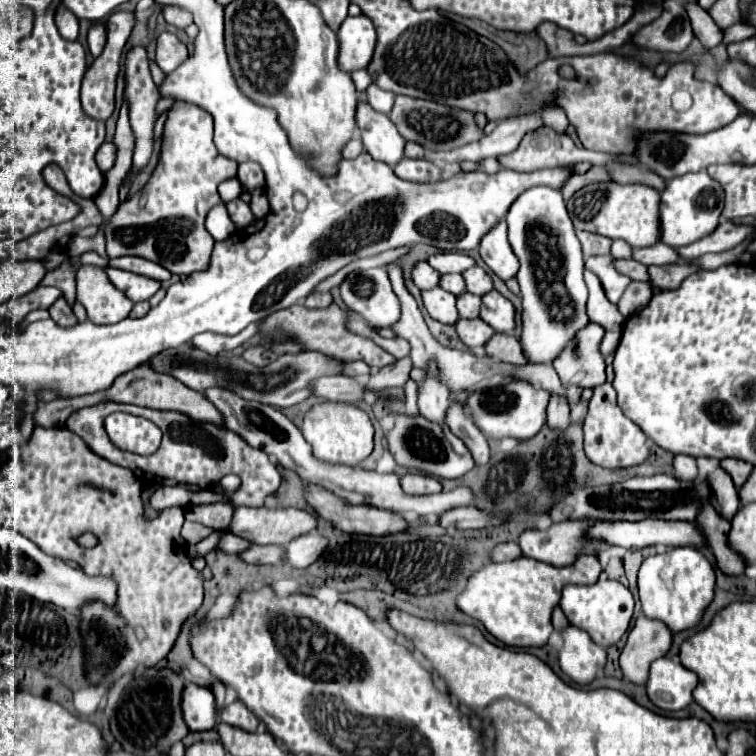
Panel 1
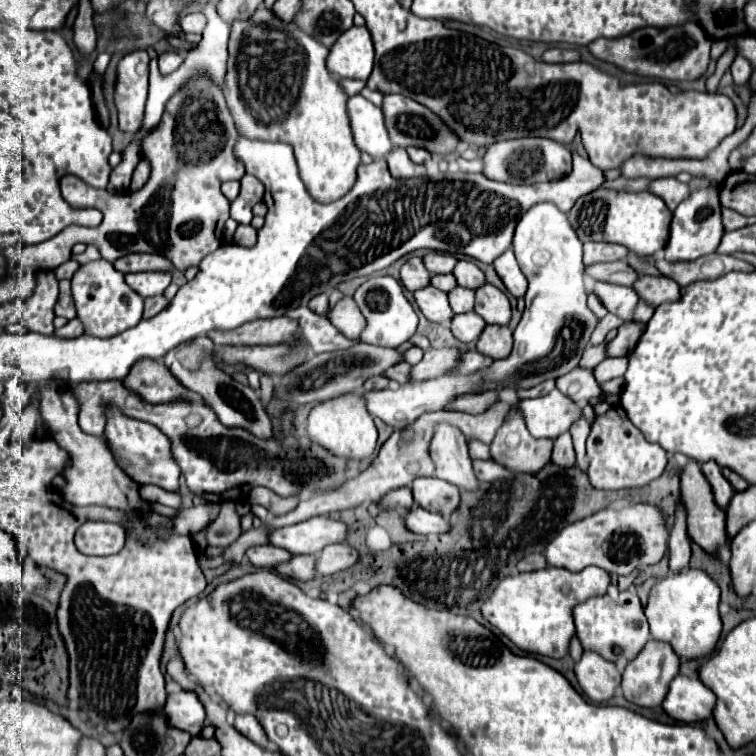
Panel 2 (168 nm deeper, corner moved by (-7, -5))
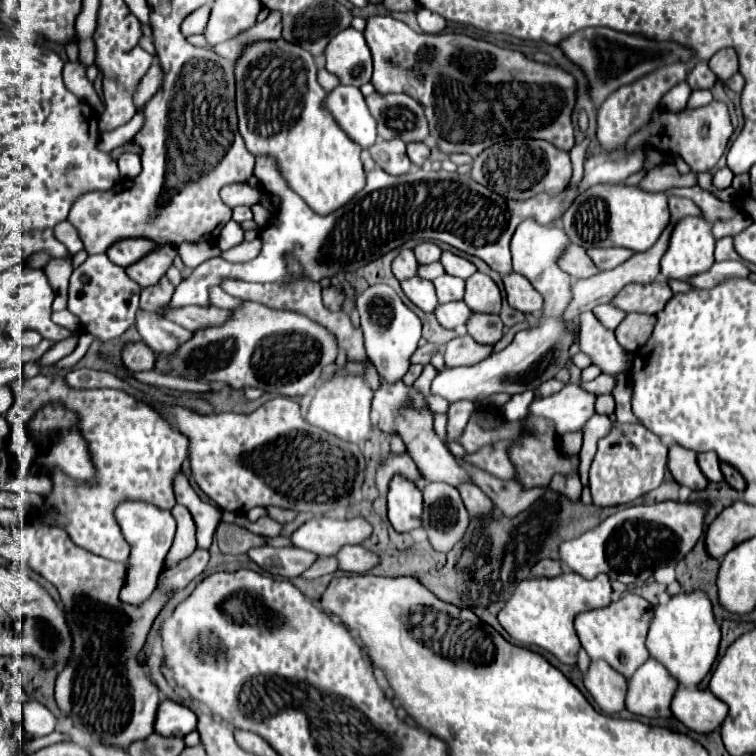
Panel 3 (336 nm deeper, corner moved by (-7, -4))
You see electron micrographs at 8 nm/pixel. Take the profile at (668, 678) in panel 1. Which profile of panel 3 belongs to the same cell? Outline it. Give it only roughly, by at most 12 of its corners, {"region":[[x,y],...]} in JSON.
{"region":[[680,685],[672,715],[696,733],[720,729],[728,707]]}

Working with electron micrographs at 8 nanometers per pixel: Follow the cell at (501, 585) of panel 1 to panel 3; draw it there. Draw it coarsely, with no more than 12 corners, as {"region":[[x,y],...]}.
{"region":[[604,573],[516,583],[498,621],[574,665],[574,617],[606,607]]}

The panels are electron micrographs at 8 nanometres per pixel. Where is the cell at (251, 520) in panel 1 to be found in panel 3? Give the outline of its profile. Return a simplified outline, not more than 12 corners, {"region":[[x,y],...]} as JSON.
{"region":[[318,515],[298,527],[294,547],[336,555],[372,527],[362,519]]}

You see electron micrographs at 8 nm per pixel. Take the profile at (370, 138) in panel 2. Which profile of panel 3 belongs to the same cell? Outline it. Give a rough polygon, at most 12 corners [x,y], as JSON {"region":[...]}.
{"region":[[338,85],[326,107],[362,149],[378,141],[358,87]]}

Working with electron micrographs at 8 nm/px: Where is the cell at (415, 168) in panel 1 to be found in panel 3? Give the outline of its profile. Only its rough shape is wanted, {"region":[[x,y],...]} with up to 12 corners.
{"region":[[400,139],[378,141],[370,155],[390,175],[404,175],[412,163]]}

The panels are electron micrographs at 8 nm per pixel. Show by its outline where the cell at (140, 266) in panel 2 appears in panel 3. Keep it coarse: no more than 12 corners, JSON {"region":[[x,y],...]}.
{"region":[[124,239],[106,255],[128,267],[152,251],[148,239]]}

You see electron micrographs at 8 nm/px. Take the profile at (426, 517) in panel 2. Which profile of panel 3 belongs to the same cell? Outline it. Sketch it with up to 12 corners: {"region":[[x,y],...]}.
{"region":[[396,475],[388,519],[398,533],[420,527],[422,501],[412,481]]}

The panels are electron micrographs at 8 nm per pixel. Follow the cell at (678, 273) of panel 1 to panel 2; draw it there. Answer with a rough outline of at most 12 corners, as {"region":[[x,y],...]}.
{"region":[[640,276],[632,288],[652,308],[680,298],[666,276]]}

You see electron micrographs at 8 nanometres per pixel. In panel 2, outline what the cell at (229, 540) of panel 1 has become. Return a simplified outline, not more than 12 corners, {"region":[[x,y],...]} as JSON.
{"region":[[254,546],[246,556],[256,568],[272,570],[292,558],[288,550]]}

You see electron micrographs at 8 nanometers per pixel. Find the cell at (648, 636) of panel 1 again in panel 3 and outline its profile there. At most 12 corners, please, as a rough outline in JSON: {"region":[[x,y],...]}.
{"region":[[650,657],[628,681],[626,709],[670,717],[678,681]]}

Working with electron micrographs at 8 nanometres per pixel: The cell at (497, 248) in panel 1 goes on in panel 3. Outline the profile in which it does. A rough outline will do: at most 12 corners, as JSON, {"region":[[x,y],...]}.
{"region":[[512,271],[502,275],[508,303],[534,313],[542,307],[542,295]]}

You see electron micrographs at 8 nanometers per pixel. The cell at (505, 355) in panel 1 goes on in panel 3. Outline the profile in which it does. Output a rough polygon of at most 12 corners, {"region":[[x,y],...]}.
{"region":[[472,313],[468,333],[482,345],[496,345],[504,335],[498,315]]}

